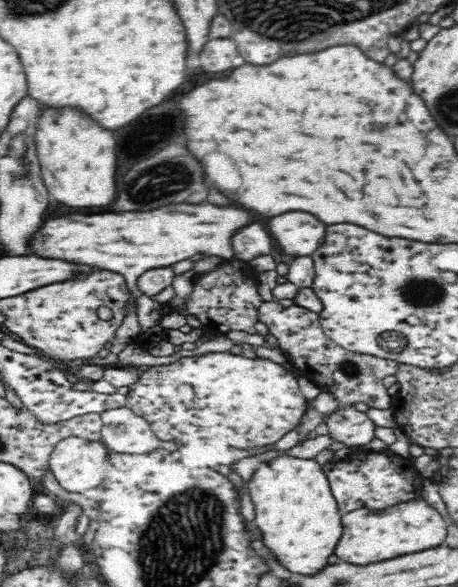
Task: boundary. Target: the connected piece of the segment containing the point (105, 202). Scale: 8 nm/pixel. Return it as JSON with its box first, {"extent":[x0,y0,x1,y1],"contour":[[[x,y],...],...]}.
{"extent":[36,108,116,211],"contour":[[[46,108],[37,119],[36,151],[43,183],[58,203],[76,211],[106,209],[116,201],[116,141],[96,121],[71,108]]]}

